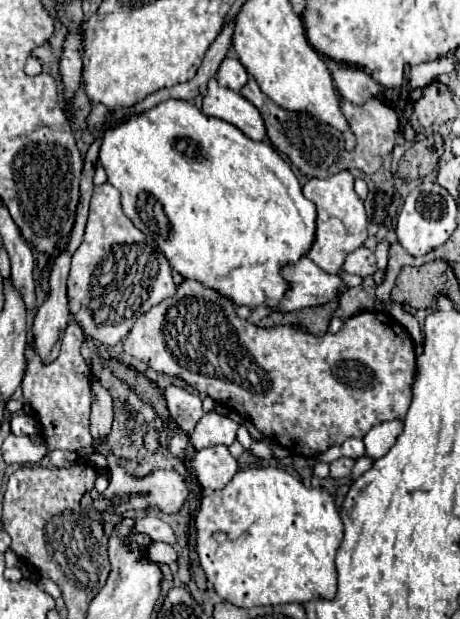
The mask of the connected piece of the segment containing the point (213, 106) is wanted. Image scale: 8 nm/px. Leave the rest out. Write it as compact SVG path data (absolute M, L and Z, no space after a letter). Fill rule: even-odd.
M214 78L212 82L208 82L208 92L204 96L202 110L208 116L234 124L250 140L256 140L256 142L266 140L266 128L264 128L264 120L260 112L238 92L218 86Z

